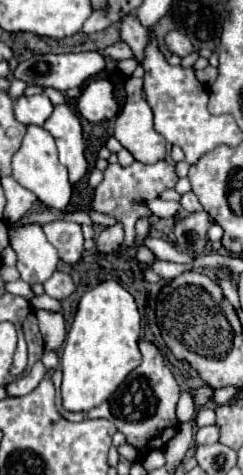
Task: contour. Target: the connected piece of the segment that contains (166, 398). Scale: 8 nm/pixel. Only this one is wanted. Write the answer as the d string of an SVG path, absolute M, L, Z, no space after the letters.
M140 341L140 351L142 351L142 363L124 379L124 383L118 387L118 391L108 401L90 409L88 413L66 411L60 405L62 372L55 369L50 375L54 381L56 397L60 398L58 399L58 411L62 413L62 417L66 417L68 421L82 421L82 419L94 419L94 417L104 417L108 421L114 421L116 429L126 435L126 443L138 451L138 459L144 459L150 451L164 449L166 443L176 435L176 431L178 431L176 403L180 399L180 389L178 389L174 375L164 365L164 359L162 359L162 353L158 351L158 347L154 347L148 341Z

